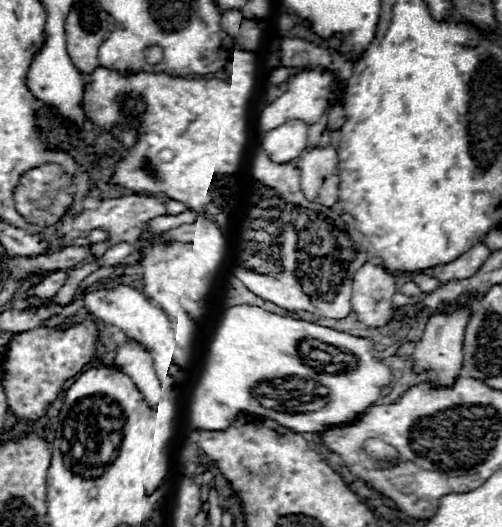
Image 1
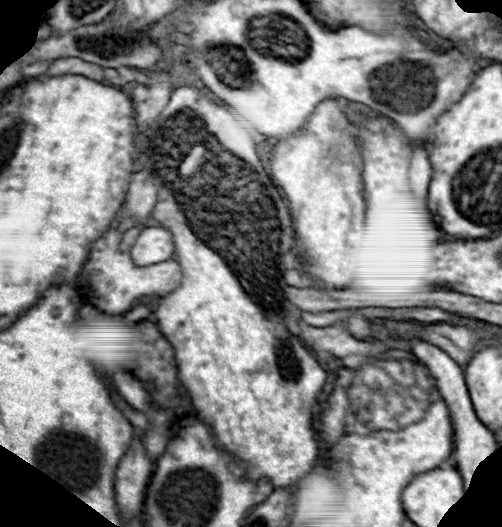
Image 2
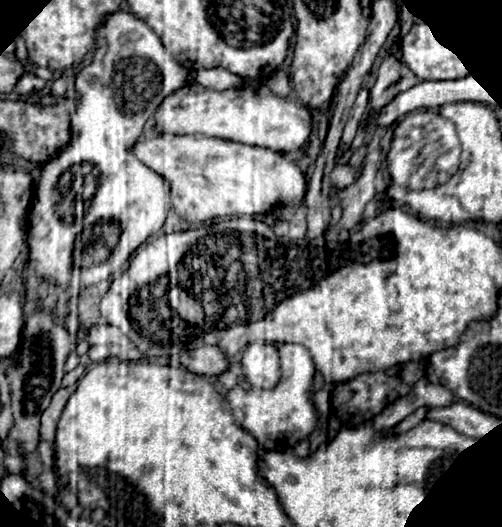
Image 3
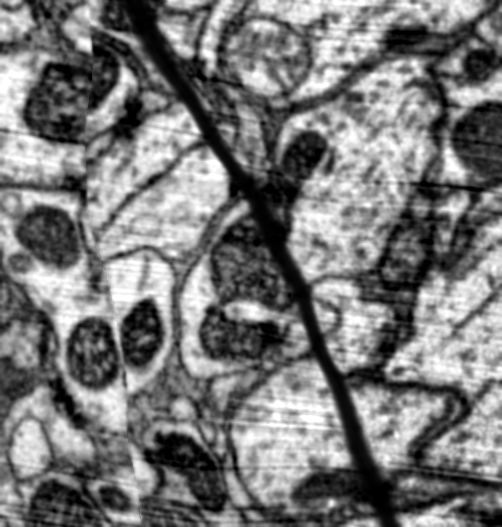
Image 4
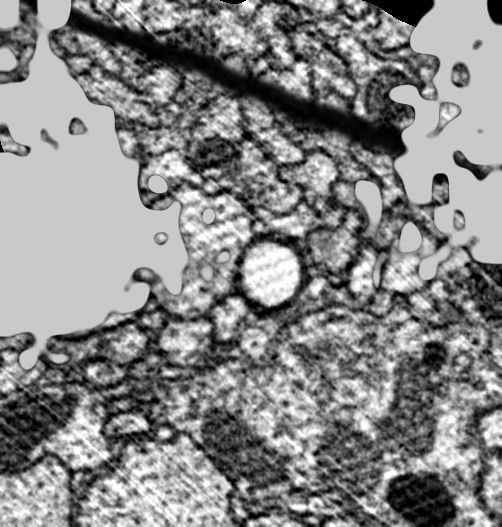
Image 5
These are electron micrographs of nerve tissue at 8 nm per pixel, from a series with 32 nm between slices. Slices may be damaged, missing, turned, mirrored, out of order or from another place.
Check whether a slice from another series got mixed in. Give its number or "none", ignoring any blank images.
5

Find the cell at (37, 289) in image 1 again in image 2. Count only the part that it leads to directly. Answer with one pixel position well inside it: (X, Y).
(421, 314)

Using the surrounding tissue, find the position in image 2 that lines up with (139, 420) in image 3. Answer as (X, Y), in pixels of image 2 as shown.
(74, 152)

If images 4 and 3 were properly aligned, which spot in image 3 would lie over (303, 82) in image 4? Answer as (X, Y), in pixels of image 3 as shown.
(428, 193)

